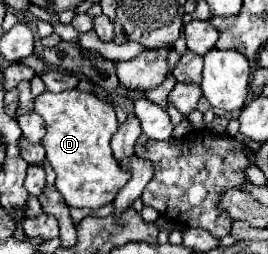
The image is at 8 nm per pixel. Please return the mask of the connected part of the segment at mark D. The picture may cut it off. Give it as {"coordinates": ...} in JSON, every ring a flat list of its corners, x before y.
{"coordinates":[[64,90,64,92,44,92,34,100,34,112,40,114,46,120,46,136,42,138,42,144,46,148,46,156,56,172,56,188,64,196,66,204,70,208,90,208,98,210,100,206,112,204,120,188,128,182,130,174,124,172,118,164,118,160,112,154,110,148,110,138,118,130,118,120,114,114,114,108,110,102,98,98,92,92,82,92,82,90]]}

